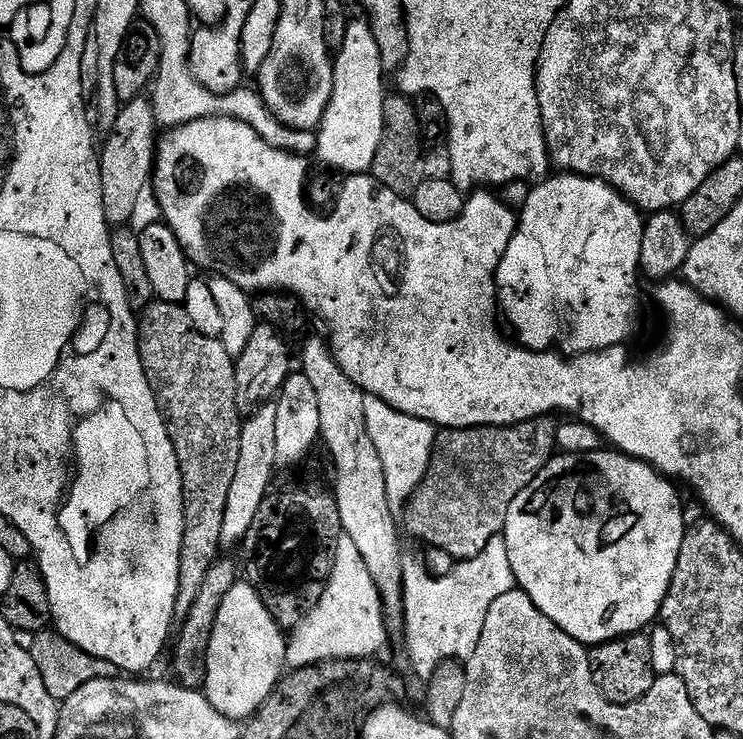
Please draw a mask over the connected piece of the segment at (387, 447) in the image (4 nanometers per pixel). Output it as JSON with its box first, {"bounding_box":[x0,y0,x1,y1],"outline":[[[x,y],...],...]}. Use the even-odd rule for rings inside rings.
{"bounding_box":[364,395,438,509],"outline":[[[365,395],[364,401],[366,402],[366,430],[370,430],[370,438],[378,450],[378,458],[382,458],[388,501],[392,509],[403,509],[416,487],[424,481],[424,475],[432,461],[438,429],[435,424],[426,422],[422,418],[414,418],[410,414],[402,414],[394,410],[377,396]]]}

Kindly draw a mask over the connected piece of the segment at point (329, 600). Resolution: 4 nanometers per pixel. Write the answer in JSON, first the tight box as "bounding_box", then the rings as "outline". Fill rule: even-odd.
{"bounding_box":[285,535,389,669],"outline":[[[346,535],[336,543],[336,561],[330,578],[324,584],[322,598],[308,615],[287,633],[285,665],[289,669],[321,664],[323,660],[367,660],[376,658],[388,644],[389,625],[380,603],[380,592],[374,578],[358,554],[358,546]]]}

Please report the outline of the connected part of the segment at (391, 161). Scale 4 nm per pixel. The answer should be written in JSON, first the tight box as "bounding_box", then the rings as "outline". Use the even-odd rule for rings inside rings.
{"bounding_box":[370,94,427,198],"outline":[[[388,94],[383,102],[383,132],[374,156],[370,172],[380,184],[394,191],[394,194],[410,198],[418,186],[427,179],[426,162],[424,160],[423,136],[418,126],[415,103],[402,94]]]}

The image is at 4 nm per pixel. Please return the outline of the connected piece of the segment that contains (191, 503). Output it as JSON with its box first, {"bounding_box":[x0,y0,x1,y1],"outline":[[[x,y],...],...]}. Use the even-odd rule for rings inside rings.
{"bounding_box":[138,304,242,622],"outline":[[[149,304],[139,317],[138,327],[142,366],[174,442],[184,491],[184,533],[176,595],[176,620],[182,622],[190,614],[198,590],[202,590],[206,570],[222,556],[222,522],[226,518],[226,498],[230,498],[230,486],[238,470],[242,427],[242,415],[235,402],[235,363],[219,338],[207,337],[195,329],[181,305]]]}

